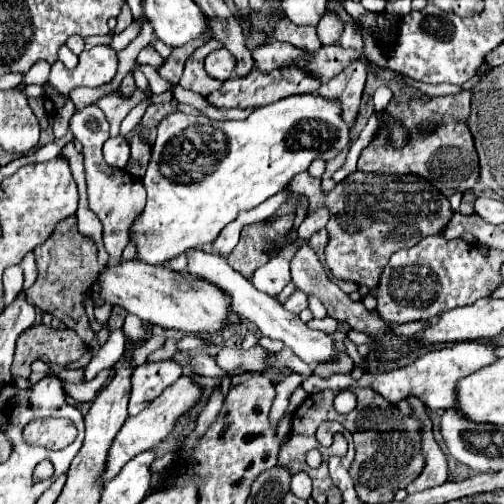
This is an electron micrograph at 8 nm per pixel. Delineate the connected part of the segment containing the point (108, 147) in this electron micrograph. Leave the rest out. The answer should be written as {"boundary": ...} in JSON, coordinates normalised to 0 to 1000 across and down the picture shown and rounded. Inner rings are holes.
{"boundary":[[[218,272],[206,284],[206,315],[222,331],[246,335],[258,315],[258,284],[250,272]]]}

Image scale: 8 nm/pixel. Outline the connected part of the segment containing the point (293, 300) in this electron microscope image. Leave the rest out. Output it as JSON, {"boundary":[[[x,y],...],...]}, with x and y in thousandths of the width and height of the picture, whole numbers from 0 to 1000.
{"boundary":[[[583,577],[571,597],[563,601],[563,613],[579,617],[579,621],[595,621],[599,613],[611,609],[611,597],[607,597],[607,581],[603,577]]]}

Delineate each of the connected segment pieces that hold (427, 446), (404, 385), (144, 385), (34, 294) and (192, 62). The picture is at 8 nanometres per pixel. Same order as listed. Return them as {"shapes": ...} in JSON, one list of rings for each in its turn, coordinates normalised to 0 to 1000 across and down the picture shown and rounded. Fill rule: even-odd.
{"shapes":[[[[821,788],[810,792],[810,800],[821,808],[821,823],[825,831],[833,831],[841,839],[841,851],[837,851],[837,887],[841,887],[841,903],[845,903],[845,927],[837,935],[837,942],[829,950],[821,950],[806,974],[810,978],[825,978],[825,974],[841,974],[841,970],[853,970],[853,966],[865,966],[865,962],[877,962],[885,958],[885,907],[877,899],[877,891],[869,887],[869,879],[861,875],[857,867],[857,835],[849,831],[845,823],[845,808],[825,796]]],[[[944,677],[897,681],[893,688],[849,696],[845,704],[829,708],[821,720],[802,724],[794,732],[762,736],[762,740],[750,740],[750,744],[722,740],[710,754],[700,752],[696,744],[683,742],[661,742],[651,752],[639,752],[621,742],[607,750],[597,766],[613,784],[645,772],[675,776],[734,768],[734,772],[746,772],[778,804],[786,804],[790,796],[802,796],[813,784],[821,784],[853,812],[897,812],[905,804],[905,756],[940,740],[944,732],[956,732],[956,728],[980,720],[984,716],[980,692],[984,692],[980,685],[956,685],[956,681],[944,681]]],[[[337,712],[317,720],[286,720],[270,728],[262,736],[262,776],[258,776],[254,819],[274,823],[357,744],[361,744],[361,728]]],[[[143,427],[111,450],[103,470],[91,482],[83,482],[67,498],[67,506],[71,506],[71,522],[75,522],[79,542],[75,542],[71,562],[52,577],[52,589],[75,613],[115,629],[135,653],[147,653],[159,665],[159,673],[167,673],[167,681],[179,681],[187,661],[175,645],[175,629],[171,629],[167,605],[163,605],[163,589],[167,589],[171,573],[198,546],[198,526],[190,518],[187,482],[175,470],[155,462],[151,431]]],[[[421,77],[421,81],[413,81],[405,93],[397,93],[397,97],[389,97],[389,101],[381,105],[381,113],[369,121],[365,149],[361,149],[361,157],[357,157],[357,169],[361,169],[365,177],[389,181],[389,185],[397,185],[397,188],[413,188],[413,185],[421,185],[425,177],[433,177],[433,173],[440,169],[440,161],[429,161],[429,157],[413,153],[409,141],[405,141],[405,113],[409,113],[413,105],[437,97],[437,93],[440,93],[440,89],[437,89],[429,77]]]]}

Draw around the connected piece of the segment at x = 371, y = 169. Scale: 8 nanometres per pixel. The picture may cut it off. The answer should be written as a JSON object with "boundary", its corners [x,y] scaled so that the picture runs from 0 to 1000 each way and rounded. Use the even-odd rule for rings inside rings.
{"boundary":[[[913,181],[905,188],[881,192],[849,192],[849,196],[778,196],[766,212],[766,224],[778,240],[794,240],[813,268],[813,280],[798,296],[782,296],[774,288],[774,248],[754,248],[738,284],[718,300],[710,315],[710,339],[722,343],[758,343],[758,347],[829,347],[853,359],[881,391],[897,391],[901,383],[925,383],[940,375],[952,351],[948,304],[940,296],[940,276],[933,256],[925,252],[925,232],[935,220],[935,183]],[[929,204],[929,228],[925,228]],[[837,236],[873,236],[881,248],[861,264],[833,264],[825,244]]]}

